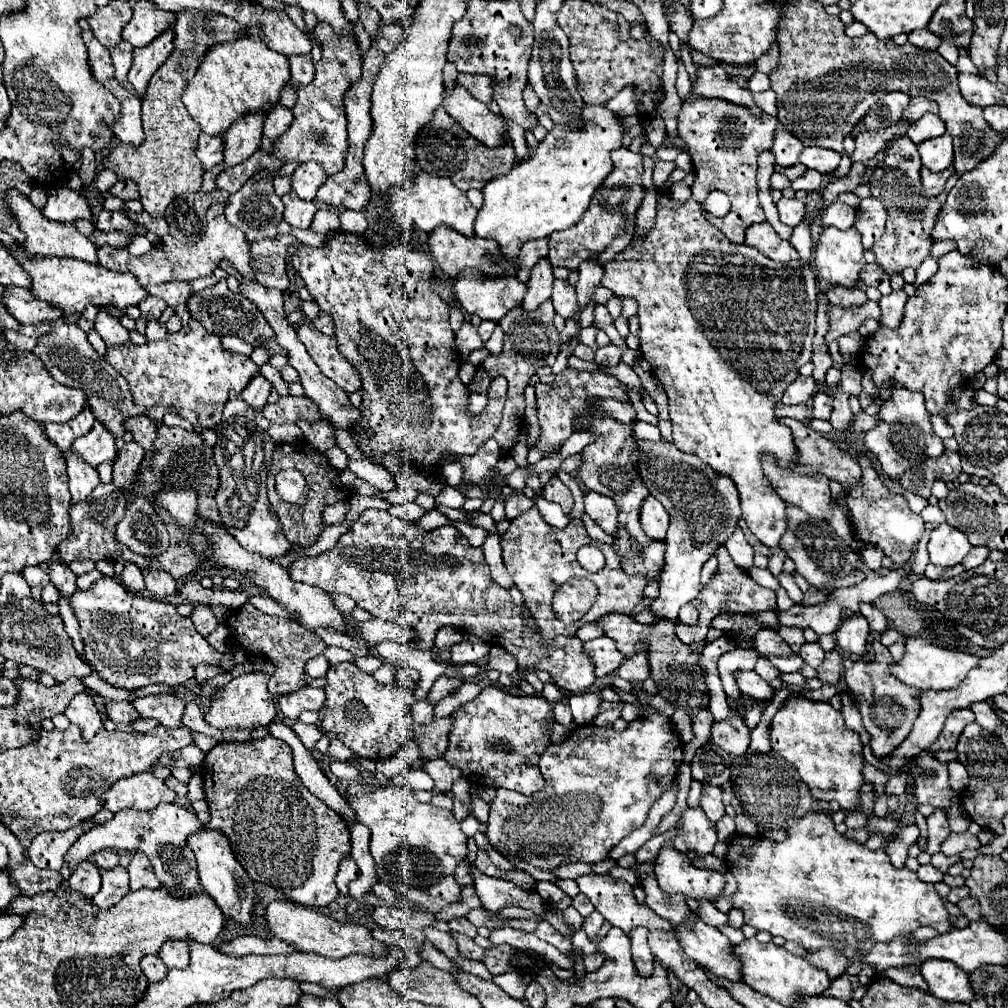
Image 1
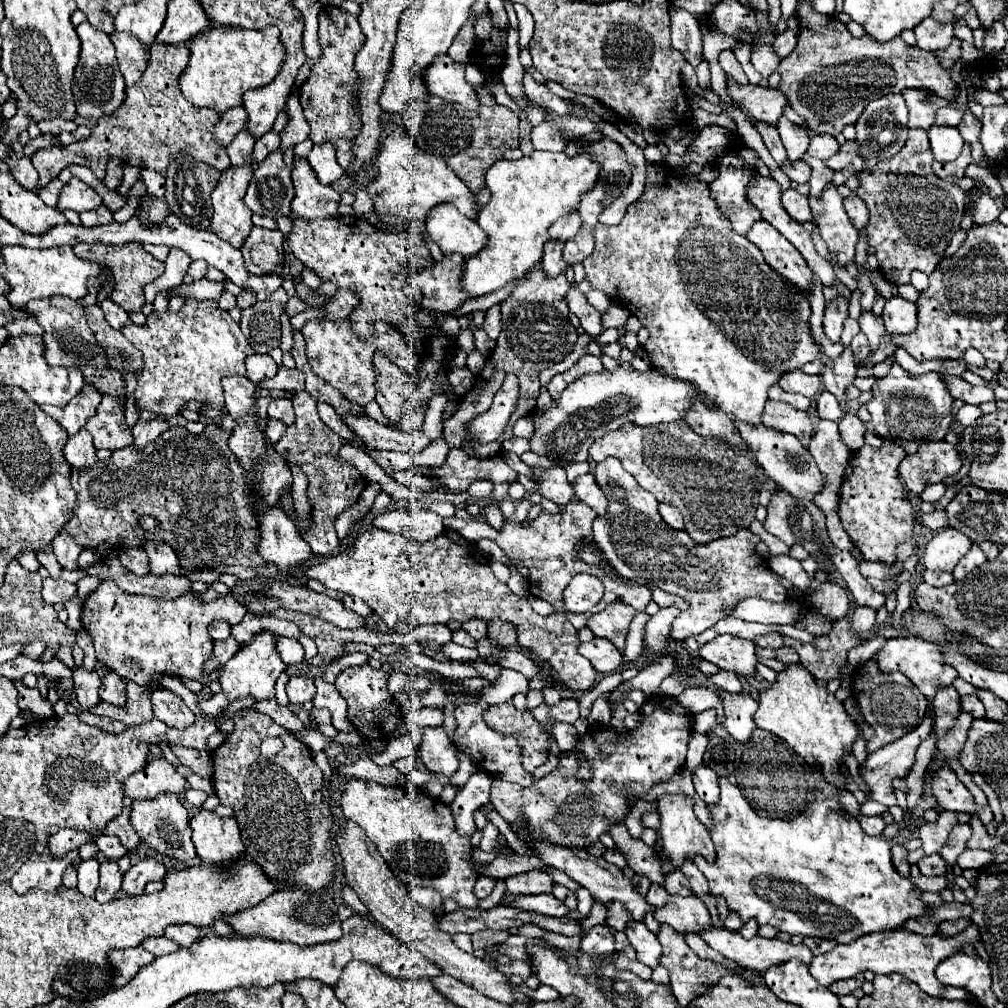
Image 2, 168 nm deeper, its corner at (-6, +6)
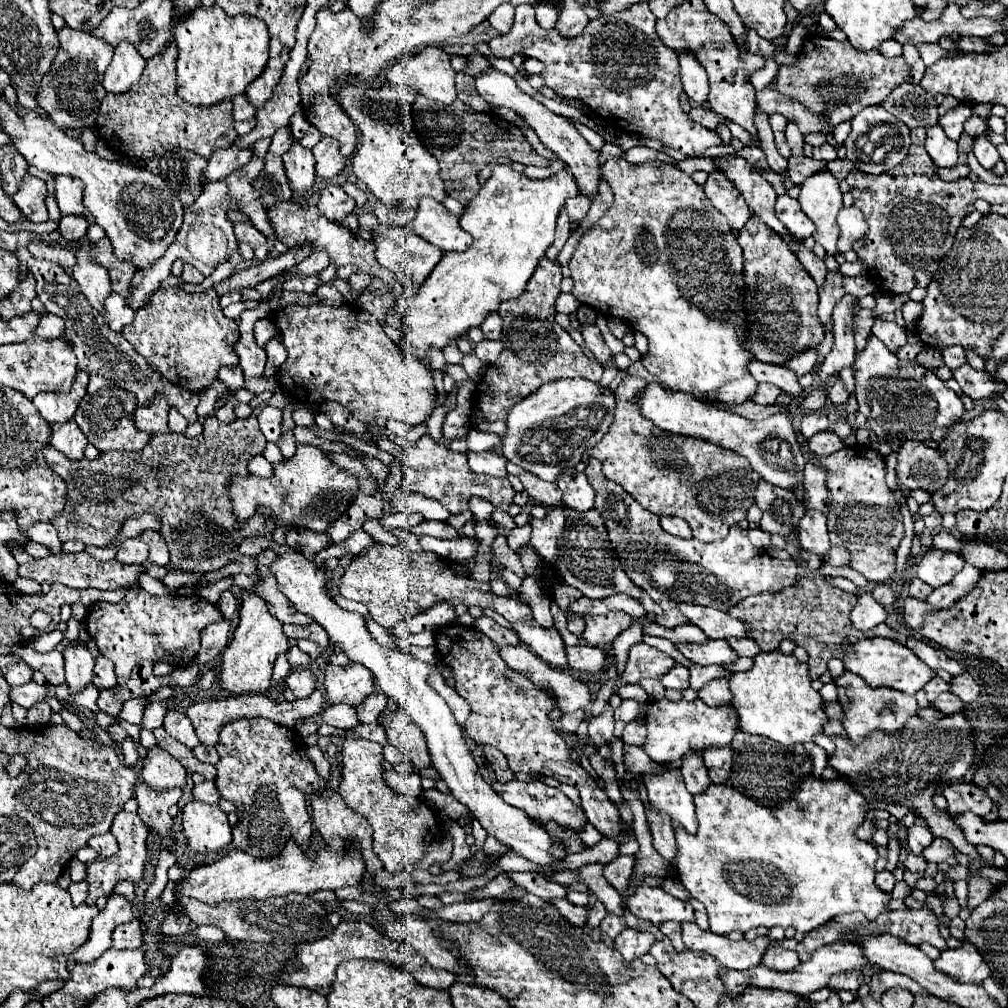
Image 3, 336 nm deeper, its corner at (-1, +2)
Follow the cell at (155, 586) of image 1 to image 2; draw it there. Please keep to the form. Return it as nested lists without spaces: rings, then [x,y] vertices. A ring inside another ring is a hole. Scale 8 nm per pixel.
[[[145,540],[143,548],[148,554],[149,569],[151,574],[179,574],[179,564],[173,548],[161,540]]]

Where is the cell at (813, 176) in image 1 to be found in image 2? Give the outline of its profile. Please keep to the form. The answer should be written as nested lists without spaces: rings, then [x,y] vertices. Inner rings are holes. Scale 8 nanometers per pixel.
[[[799,160],[799,162],[785,162],[783,166],[781,166],[781,170],[785,170],[785,174],[793,180],[793,182],[797,182],[797,184],[805,184],[807,180],[809,180],[809,176],[811,176],[811,168],[803,162],[803,160]]]

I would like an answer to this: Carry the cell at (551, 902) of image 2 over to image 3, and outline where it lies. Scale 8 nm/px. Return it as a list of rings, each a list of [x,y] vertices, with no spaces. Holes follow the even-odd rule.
[[[566,898],[562,900],[552,900],[552,904],[556,906],[556,910],[574,926],[584,926],[586,924],[586,918],[588,918],[588,910],[586,908],[580,908],[580,906],[574,906],[570,904]]]

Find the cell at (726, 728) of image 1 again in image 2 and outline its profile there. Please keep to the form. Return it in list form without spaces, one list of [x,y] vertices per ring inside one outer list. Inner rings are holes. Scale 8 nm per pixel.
[[[717,688],[725,706],[725,728],[737,742],[747,742],[757,728],[753,714],[757,710],[757,700],[751,694],[733,694]]]

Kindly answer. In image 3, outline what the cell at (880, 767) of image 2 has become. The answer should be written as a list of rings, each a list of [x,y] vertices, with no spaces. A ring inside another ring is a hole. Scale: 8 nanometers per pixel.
[[[806,776],[798,794],[776,808],[752,802],[726,784],[710,784],[710,790],[698,794],[694,804],[700,822],[698,832],[692,836],[682,830],[682,826],[674,826],[678,848],[676,870],[690,896],[706,906],[710,930],[714,934],[728,934],[730,930],[748,932],[758,926],[792,926],[796,932],[808,934],[828,924],[838,914],[862,912],[872,922],[880,914],[890,912],[888,902],[892,896],[874,882],[878,848],[872,842],[858,840],[854,834],[864,822],[870,802],[846,778],[840,776],[820,782],[814,776]]]

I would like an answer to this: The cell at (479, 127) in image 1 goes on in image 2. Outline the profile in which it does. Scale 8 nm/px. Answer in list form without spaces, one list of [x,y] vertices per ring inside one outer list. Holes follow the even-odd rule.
[[[443,54],[427,66],[423,72],[423,84],[427,90],[443,100],[457,102],[469,110],[479,110],[475,90],[465,82],[465,64],[451,60],[451,56]]]

